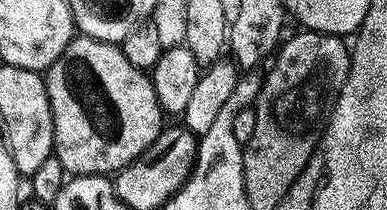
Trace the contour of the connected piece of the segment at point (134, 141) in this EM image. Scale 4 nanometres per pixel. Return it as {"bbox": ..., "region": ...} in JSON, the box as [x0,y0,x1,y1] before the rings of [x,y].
{"bbox":[44,36,164,175],"region":[[[75,36],[49,70],[45,71],[44,77],[54,121],[53,157],[60,160],[67,175],[113,175],[128,163],[135,162],[164,129],[164,112],[158,106],[157,94],[147,71],[137,70],[128,56],[124,56],[121,45]]]}

